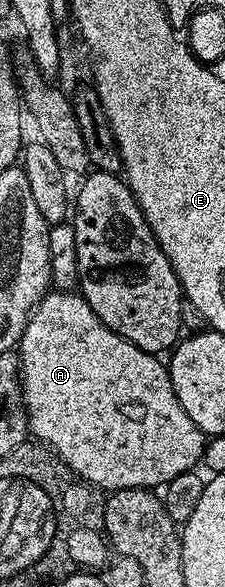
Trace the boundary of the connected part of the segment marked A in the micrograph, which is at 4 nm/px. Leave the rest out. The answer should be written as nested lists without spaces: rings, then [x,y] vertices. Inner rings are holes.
[[[50,290],[46,292],[45,297],[38,302],[37,307],[29,315],[29,321],[23,330],[19,345],[21,394],[25,405],[25,414],[29,422],[30,433],[34,437],[38,436],[38,434],[43,434],[43,402],[85,402],[85,400],[117,402],[121,406],[121,414],[127,416],[125,420],[129,424],[127,424],[127,428],[121,434],[123,446],[118,451],[118,455],[121,455],[121,458],[123,458],[121,462],[123,462],[123,468],[125,468],[125,470],[121,470],[121,472],[125,472],[125,476],[119,476],[119,478],[125,478],[125,480],[111,480],[111,482],[115,482],[115,490],[118,488],[159,488],[168,484],[171,478],[179,478],[179,474],[194,471],[202,463],[207,437],[205,433],[199,430],[199,426],[195,426],[195,422],[191,422],[191,418],[187,418],[187,410],[183,410],[183,406],[179,406],[179,398],[175,398],[174,387],[171,386],[168,367],[162,361],[160,363],[158,360],[160,359],[154,353],[139,350],[133,343],[127,342],[121,335],[112,332],[95,314],[95,310],[91,310],[91,306],[85,301],[85,297],[76,291]]]

